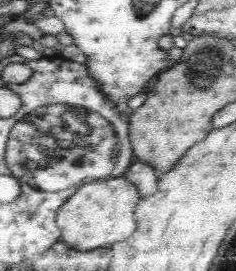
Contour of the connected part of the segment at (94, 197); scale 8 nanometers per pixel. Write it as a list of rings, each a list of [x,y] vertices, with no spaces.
[[[125,176],[111,179],[85,181],[77,186],[75,193],[58,209],[56,226],[64,243],[79,251],[91,251],[125,241],[137,232],[139,222],[135,206],[141,197],[139,186]]]

